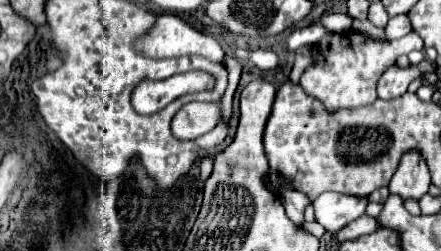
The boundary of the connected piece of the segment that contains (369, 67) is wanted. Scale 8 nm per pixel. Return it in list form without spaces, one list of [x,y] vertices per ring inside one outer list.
[[[347,30],[347,32],[333,32],[333,34],[327,34],[323,36],[317,44],[315,44],[315,62],[305,68],[305,72],[301,74],[301,84],[303,84],[303,90],[317,98],[329,112],[335,112],[335,110],[341,110],[341,108],[361,108],[361,106],[369,106],[377,100],[377,82],[381,78],[381,74],[395,66],[397,64],[397,58],[403,56],[403,54],[409,54],[413,50],[423,50],[423,40],[411,32],[399,40],[375,40],[375,38],[369,38],[361,32],[355,32],[355,30]]]

